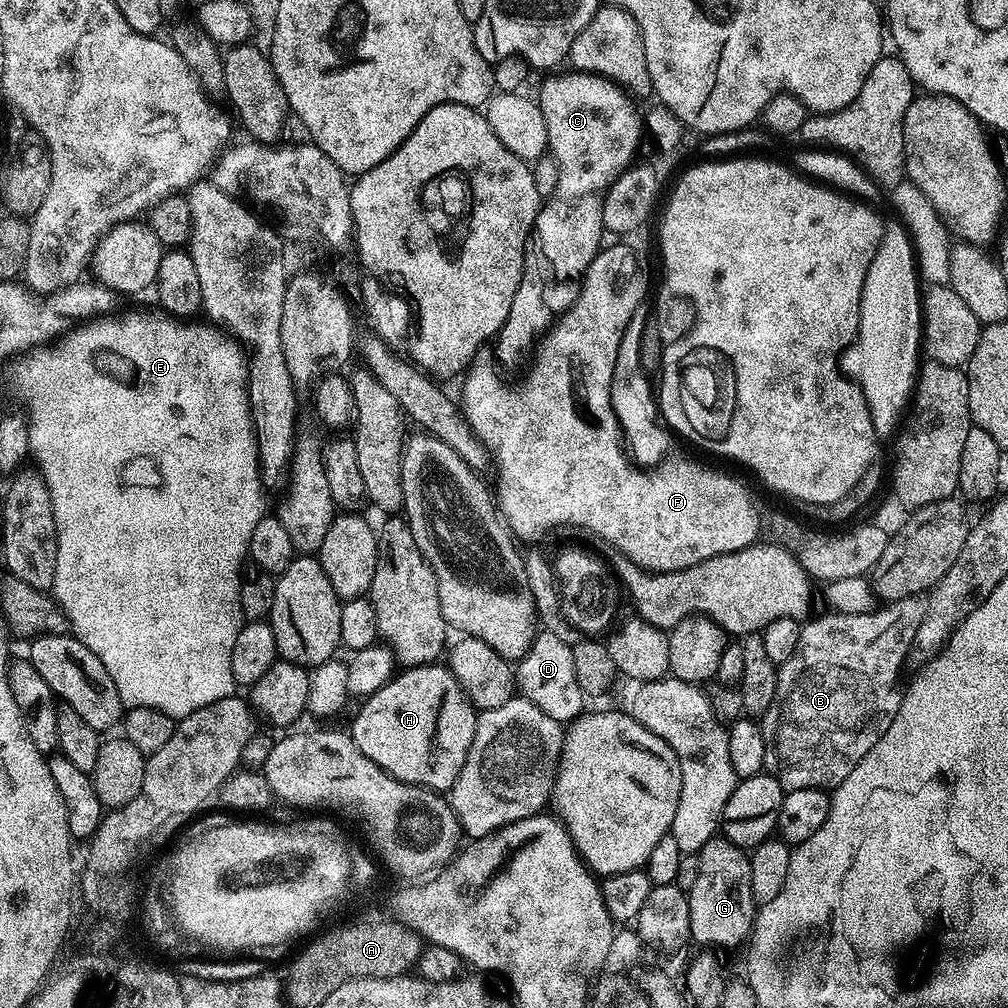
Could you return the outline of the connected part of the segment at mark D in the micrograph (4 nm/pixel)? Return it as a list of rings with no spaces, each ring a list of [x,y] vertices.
[[[551,630],[537,631],[532,649],[514,668],[514,688],[525,700],[534,702],[542,714],[550,714],[561,726],[567,725],[585,711],[586,697],[578,678],[574,675],[572,644],[564,641],[561,633]]]

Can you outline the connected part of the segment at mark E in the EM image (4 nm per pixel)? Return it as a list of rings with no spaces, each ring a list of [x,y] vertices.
[[[163,310],[155,311],[124,312],[121,316],[104,314],[99,318],[77,323],[75,327],[65,331],[59,338],[35,348],[29,348],[23,354],[16,356],[7,365],[6,370],[8,370],[8,384],[12,387],[13,394],[24,403],[22,412],[28,422],[28,437],[30,438],[28,451],[31,459],[33,461],[36,459],[35,471],[39,472],[40,477],[46,482],[46,490],[50,490],[50,498],[54,506],[54,522],[56,523],[56,537],[58,538],[58,562],[54,570],[52,592],[56,603],[66,614],[71,635],[81,640],[86,646],[86,650],[90,650],[98,658],[98,662],[102,662],[102,666],[106,666],[106,674],[110,674],[110,678],[114,678],[114,686],[118,686],[120,701],[123,702],[125,709],[153,708],[154,710],[162,710],[162,714],[167,716],[181,718],[193,714],[196,710],[201,710],[204,706],[210,706],[211,703],[218,702],[219,699],[233,695],[237,691],[238,685],[234,674],[230,670],[230,654],[234,654],[234,642],[238,638],[240,629],[246,623],[240,609],[240,586],[242,583],[240,567],[243,566],[244,560],[246,564],[250,534],[254,534],[254,526],[266,515],[266,508],[264,508],[264,484],[260,481],[260,476],[262,477],[260,449],[257,447],[256,425],[253,419],[252,402],[248,395],[250,360],[245,349],[227,331],[221,330],[211,323],[192,324],[196,322],[170,316]]]

